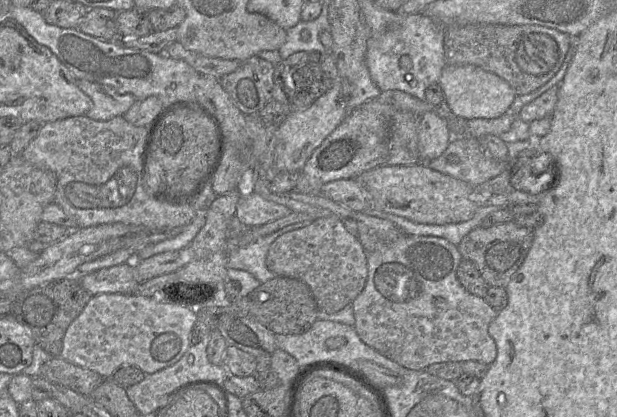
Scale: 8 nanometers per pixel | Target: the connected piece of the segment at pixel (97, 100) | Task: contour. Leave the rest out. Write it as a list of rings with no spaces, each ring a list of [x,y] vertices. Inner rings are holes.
[[[77,79],[77,86],[92,100],[92,108],[85,116],[96,121],[123,116],[137,100],[131,94],[118,94],[110,88],[84,79]]]

